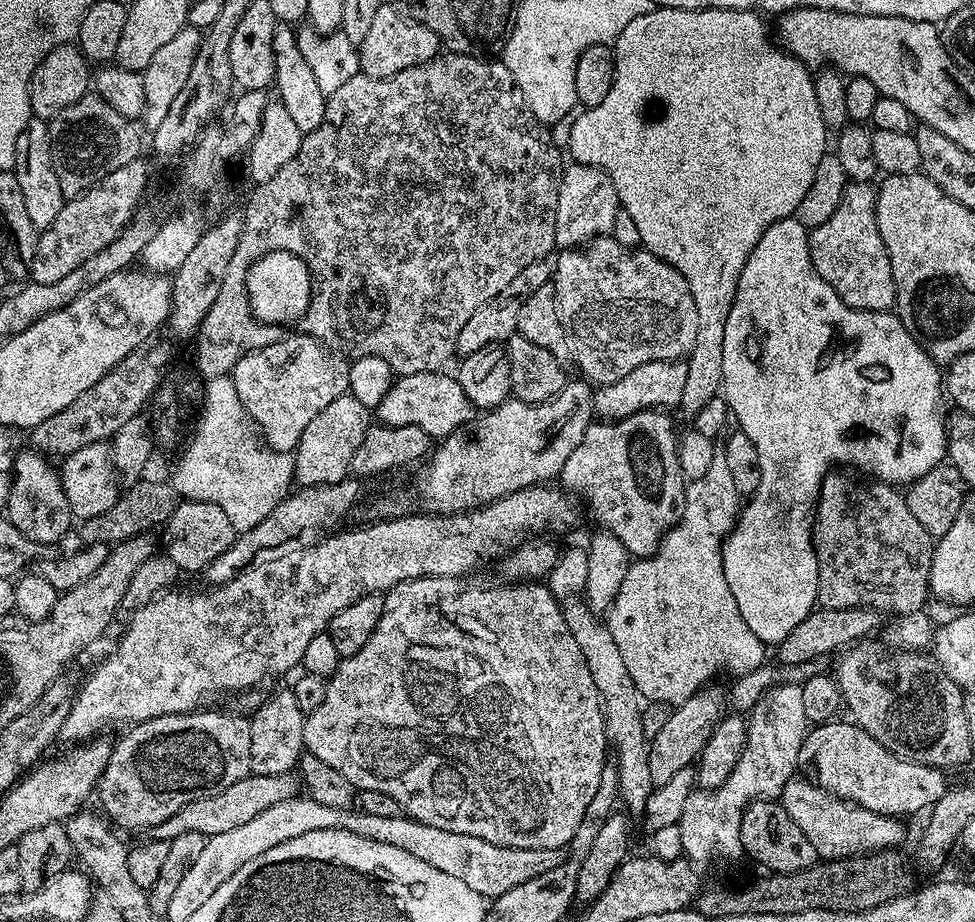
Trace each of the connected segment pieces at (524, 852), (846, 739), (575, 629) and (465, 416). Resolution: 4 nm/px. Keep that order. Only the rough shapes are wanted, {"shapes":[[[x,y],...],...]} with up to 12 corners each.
{"shapes":[[[399,819],[402,850],[493,900],[570,858]],[[855,722],[815,725],[799,771],[833,796],[897,818],[948,791]],[[580,598],[563,609],[604,707],[620,800],[652,798],[641,694],[607,623]],[[455,375],[393,379],[375,419],[459,432],[474,409]]]}

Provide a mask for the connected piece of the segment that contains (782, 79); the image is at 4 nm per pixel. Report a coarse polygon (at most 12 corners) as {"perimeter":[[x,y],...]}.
{"perimeter":[[653,7],[567,155],[715,357],[830,133],[752,10]]}

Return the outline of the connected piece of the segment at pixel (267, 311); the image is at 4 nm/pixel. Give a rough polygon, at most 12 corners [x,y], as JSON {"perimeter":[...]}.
{"perimeter":[[271,249],[248,268],[252,313],[264,324],[303,319],[308,264]]}

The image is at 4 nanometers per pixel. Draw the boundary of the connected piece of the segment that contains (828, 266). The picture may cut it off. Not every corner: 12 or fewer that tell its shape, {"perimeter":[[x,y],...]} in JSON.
{"perimeter":[[853,180],[808,233],[810,262],[851,308],[895,309],[876,188]]}

